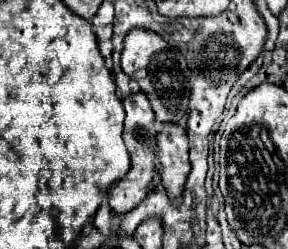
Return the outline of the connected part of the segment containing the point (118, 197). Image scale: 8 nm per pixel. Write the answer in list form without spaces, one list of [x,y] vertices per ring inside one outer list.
[[[134,92],[132,96],[124,98],[124,110],[126,110],[124,144],[126,144],[128,154],[130,154],[130,170],[120,182],[114,182],[108,190],[110,208],[118,214],[132,210],[134,206],[138,206],[144,200],[144,196],[148,192],[148,186],[152,182],[152,176],[158,170],[158,160],[156,160],[156,154],[154,154],[154,136],[158,134],[158,126],[154,122],[156,118],[154,118],[154,112],[150,110],[150,102],[148,102],[146,94]]]

